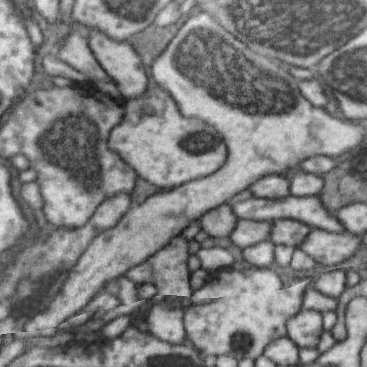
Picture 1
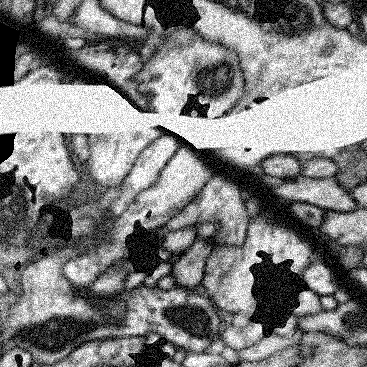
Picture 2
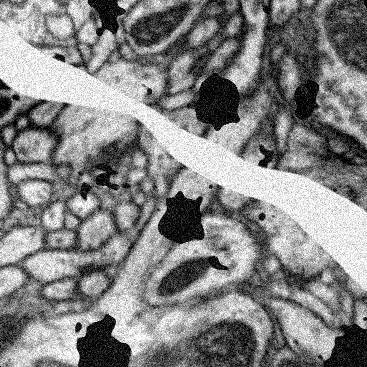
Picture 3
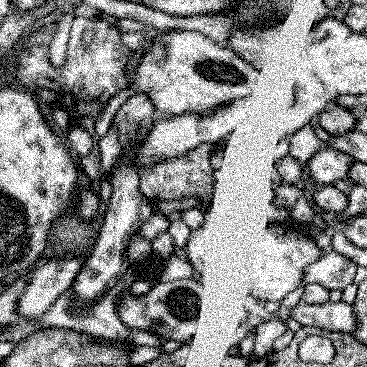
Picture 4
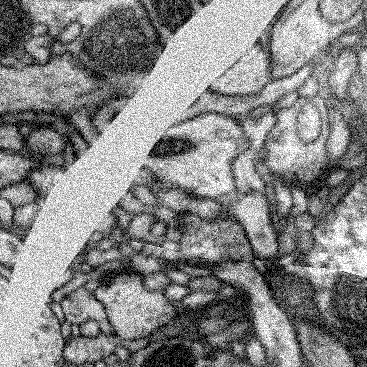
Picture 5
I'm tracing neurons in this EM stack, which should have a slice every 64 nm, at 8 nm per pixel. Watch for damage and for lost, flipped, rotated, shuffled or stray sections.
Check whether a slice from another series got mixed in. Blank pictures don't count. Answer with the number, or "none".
none

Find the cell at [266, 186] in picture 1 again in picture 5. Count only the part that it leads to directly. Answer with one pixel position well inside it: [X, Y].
[43, 140]

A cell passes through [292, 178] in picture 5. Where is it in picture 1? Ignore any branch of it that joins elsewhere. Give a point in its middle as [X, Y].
[64, 133]

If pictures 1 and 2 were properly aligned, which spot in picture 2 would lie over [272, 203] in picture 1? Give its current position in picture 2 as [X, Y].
[278, 181]

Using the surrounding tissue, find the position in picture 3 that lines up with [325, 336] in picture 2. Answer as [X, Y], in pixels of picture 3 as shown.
[53, 44]

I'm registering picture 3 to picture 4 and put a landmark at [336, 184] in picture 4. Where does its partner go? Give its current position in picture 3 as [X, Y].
[79, 221]

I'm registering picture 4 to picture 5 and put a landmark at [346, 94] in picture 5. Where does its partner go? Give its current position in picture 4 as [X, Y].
[43, 17]

